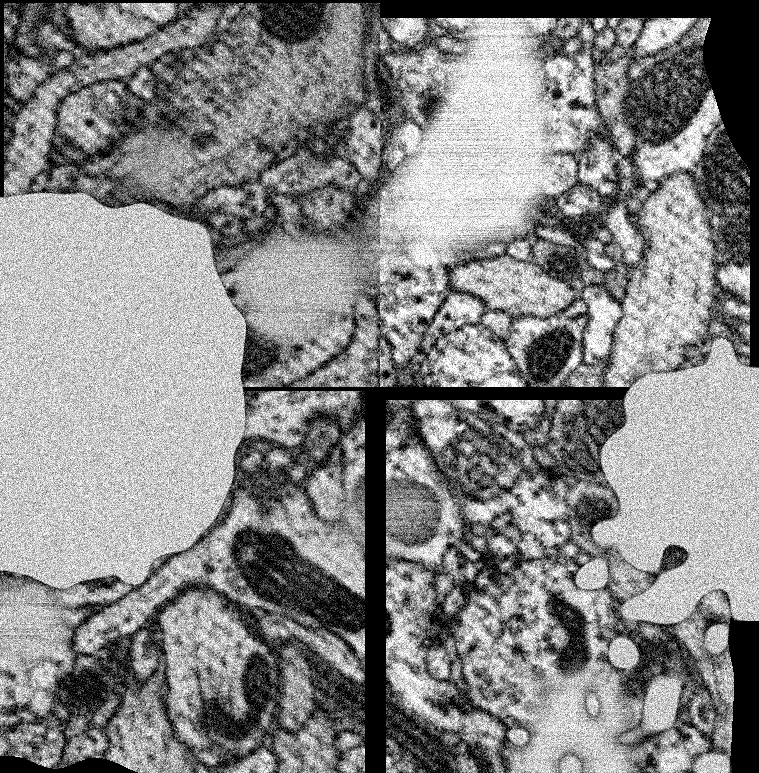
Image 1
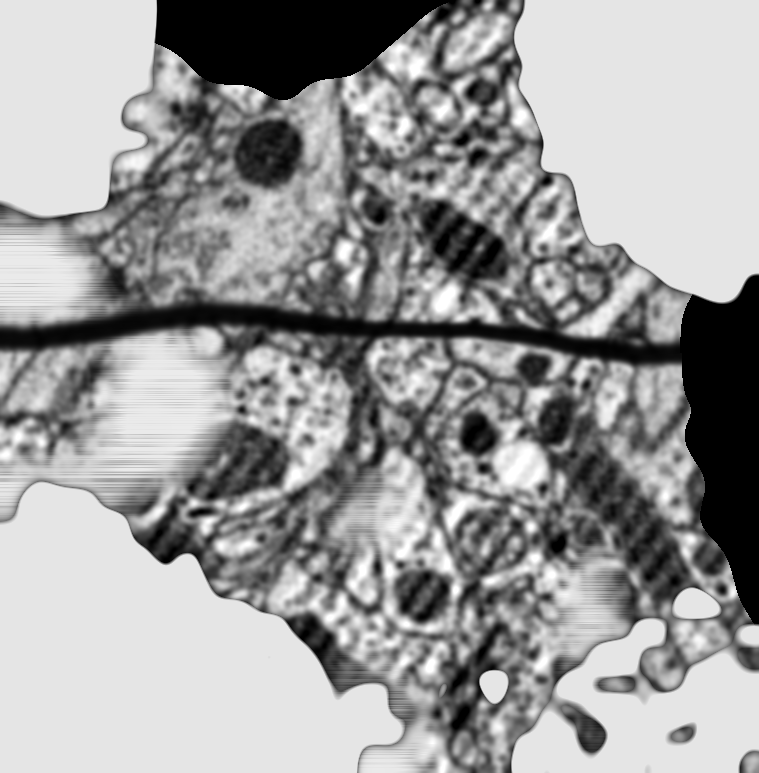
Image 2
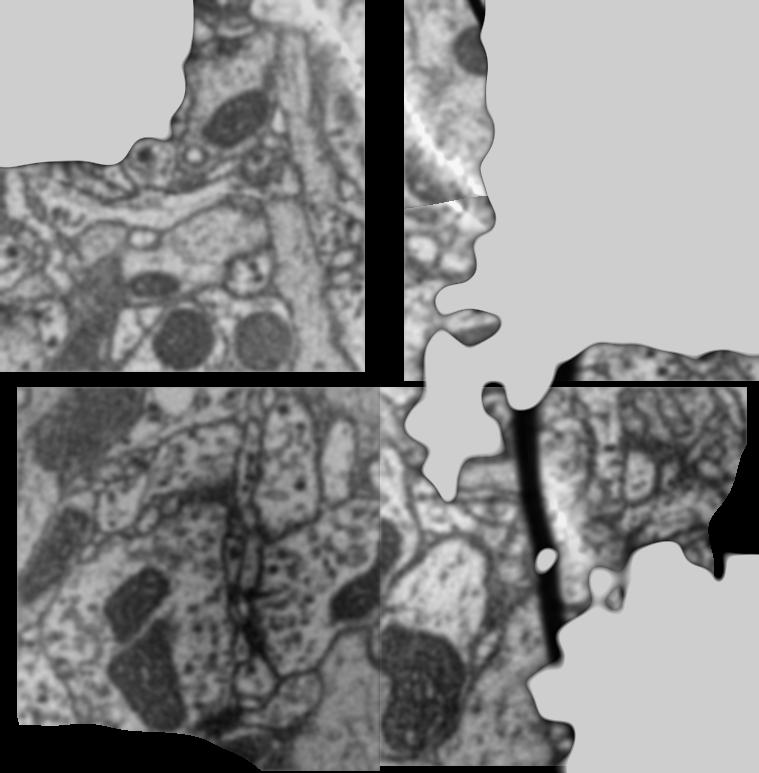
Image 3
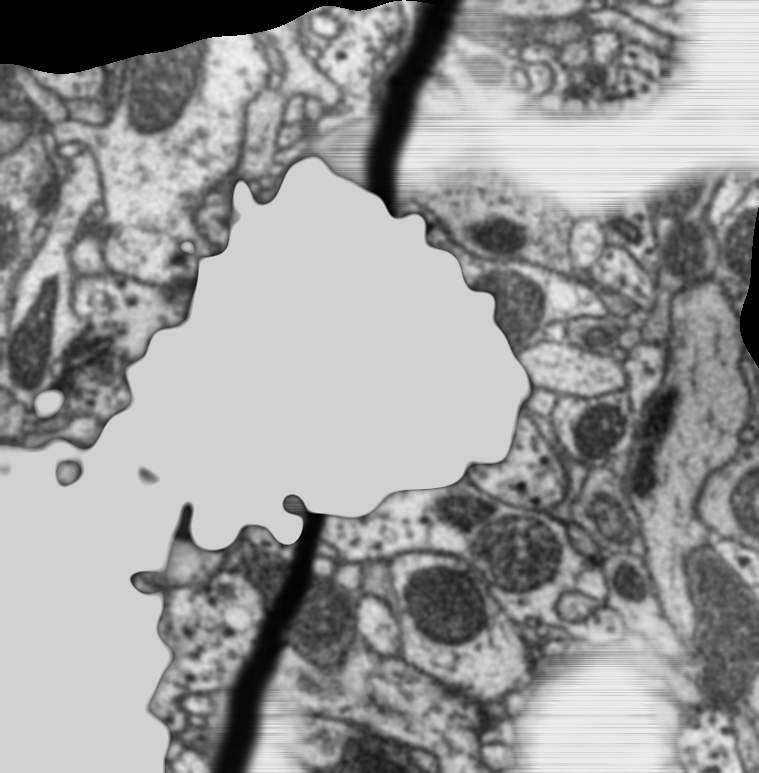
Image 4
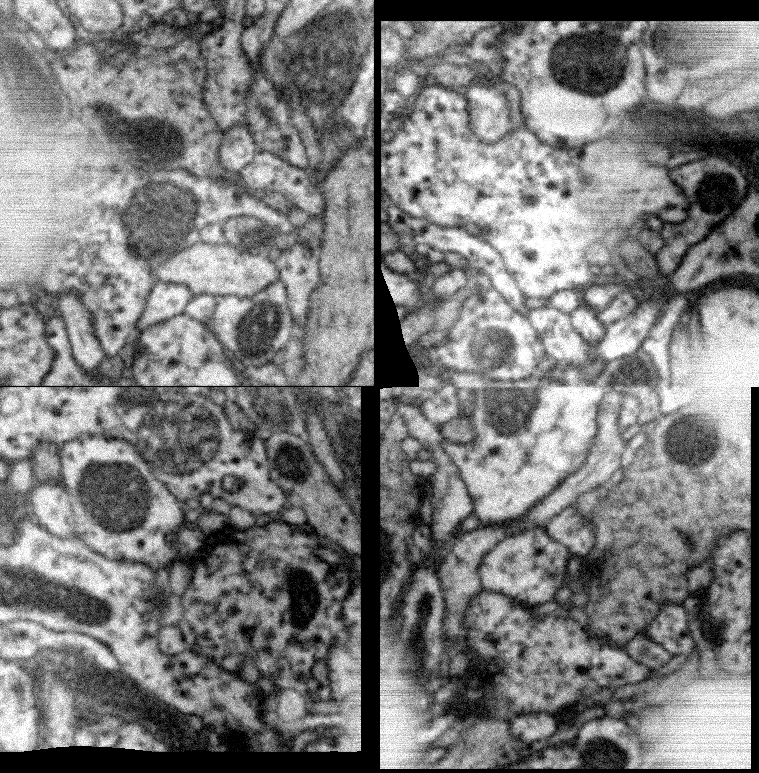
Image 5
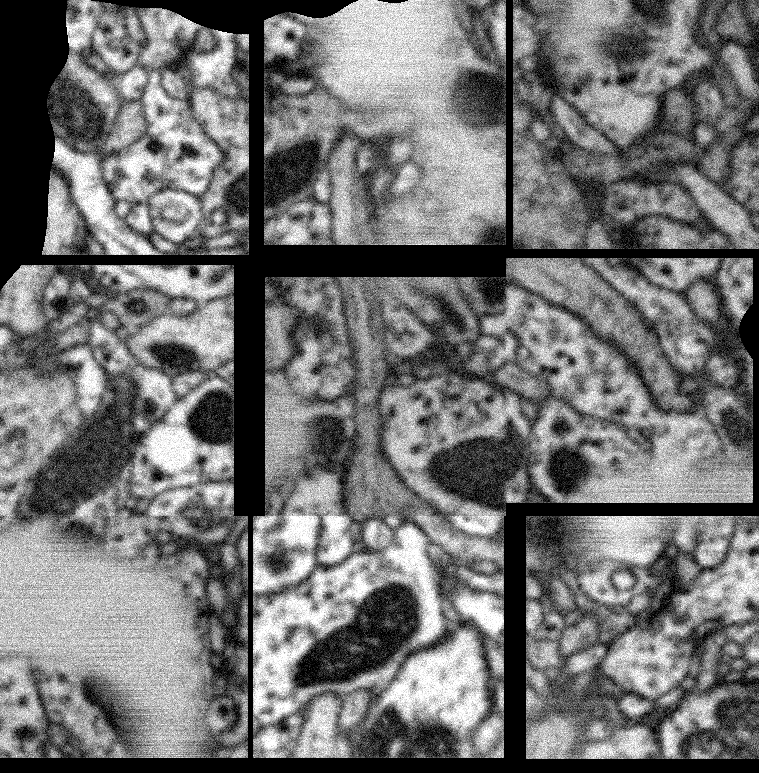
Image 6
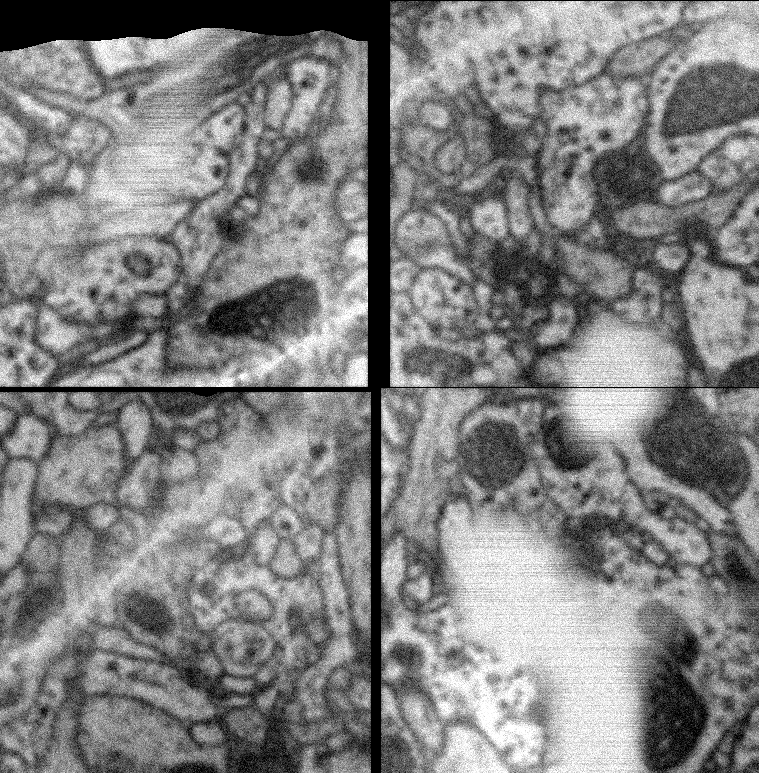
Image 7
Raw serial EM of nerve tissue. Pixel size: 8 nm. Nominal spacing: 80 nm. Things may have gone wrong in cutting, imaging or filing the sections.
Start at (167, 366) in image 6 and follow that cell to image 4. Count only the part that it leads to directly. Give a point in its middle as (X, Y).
(561, 367)

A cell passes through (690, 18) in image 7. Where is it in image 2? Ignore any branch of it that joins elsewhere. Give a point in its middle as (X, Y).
(207, 341)

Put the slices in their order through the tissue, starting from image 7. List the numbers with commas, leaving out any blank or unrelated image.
7, 3, 6, 2, 1, 5, 4

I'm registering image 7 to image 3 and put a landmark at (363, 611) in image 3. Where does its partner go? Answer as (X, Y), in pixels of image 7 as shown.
(451, 717)

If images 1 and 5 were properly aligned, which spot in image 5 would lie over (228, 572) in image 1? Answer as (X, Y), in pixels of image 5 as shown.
(749, 249)

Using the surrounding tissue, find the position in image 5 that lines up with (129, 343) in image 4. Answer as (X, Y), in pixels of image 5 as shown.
(504, 652)

